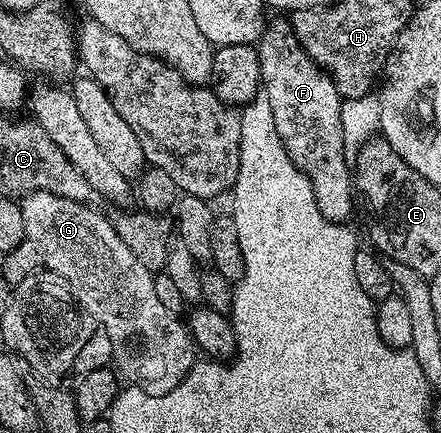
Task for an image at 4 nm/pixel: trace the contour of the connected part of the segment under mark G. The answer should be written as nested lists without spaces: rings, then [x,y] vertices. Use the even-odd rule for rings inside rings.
[[[43,189],[25,194],[20,201],[24,211],[24,227],[26,236],[42,252],[42,264],[49,272],[60,275],[70,286],[79,309],[92,319],[96,319],[108,331],[110,352],[117,372],[127,377],[129,384],[135,389],[143,389],[145,393],[167,393],[172,391],[186,378],[188,371],[196,364],[196,346],[183,318],[170,313],[159,302],[153,287],[155,274],[147,269],[124,243],[114,230],[111,218],[101,217],[89,204],[64,199],[55,193]]]

